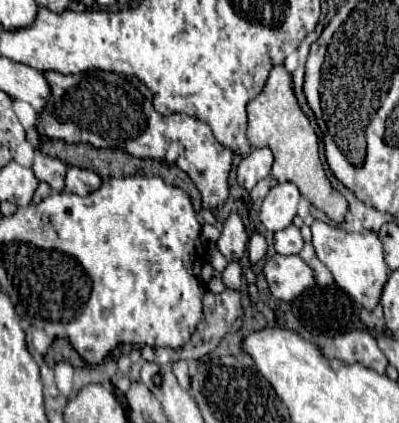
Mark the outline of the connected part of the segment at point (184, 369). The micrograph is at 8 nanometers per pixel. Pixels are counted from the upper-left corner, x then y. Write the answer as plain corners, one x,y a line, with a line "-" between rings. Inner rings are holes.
178,361
174,363
173,372
177,380
179,380
179,384
181,384
181,387
183,387
185,390
189,390
190,374
187,363
185,361

